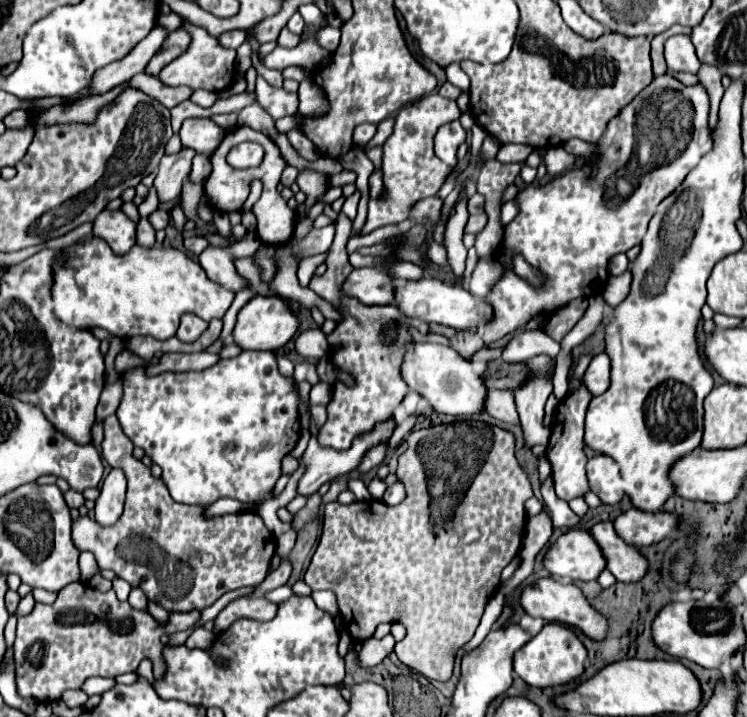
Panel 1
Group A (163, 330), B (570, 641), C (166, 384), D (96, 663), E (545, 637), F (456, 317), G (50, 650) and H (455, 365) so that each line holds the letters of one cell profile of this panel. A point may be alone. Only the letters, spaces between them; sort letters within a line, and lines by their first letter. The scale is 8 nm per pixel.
A
B E
C
D G
F
H

